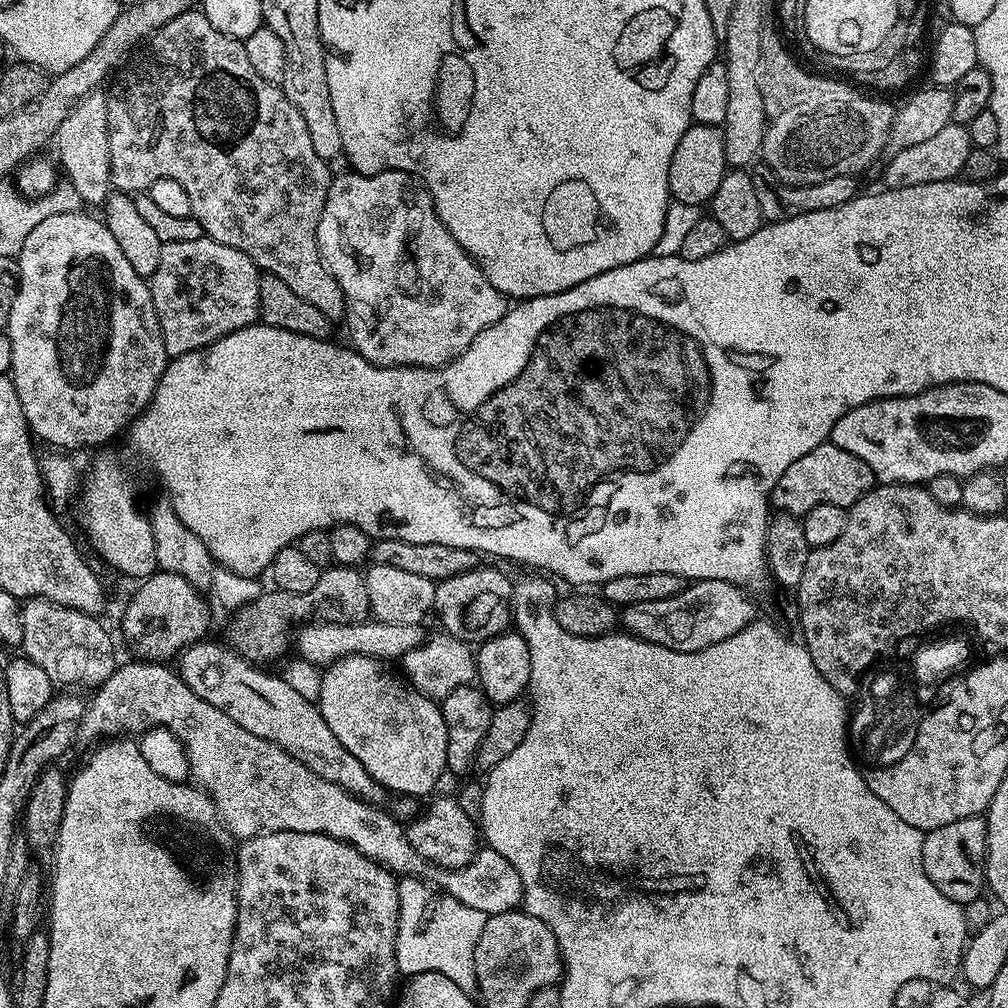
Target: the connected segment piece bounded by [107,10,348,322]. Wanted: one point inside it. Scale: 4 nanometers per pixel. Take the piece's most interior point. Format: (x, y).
(188, 105)

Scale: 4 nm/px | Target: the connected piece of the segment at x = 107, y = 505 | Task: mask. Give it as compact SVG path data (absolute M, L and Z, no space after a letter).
M100 456L92 464L92 473L85 475L78 492L80 516L88 531L88 540L96 552L124 576L147 577L157 571L154 534L150 530L147 515L136 505L132 497L132 484L122 469L116 468L112 456Z

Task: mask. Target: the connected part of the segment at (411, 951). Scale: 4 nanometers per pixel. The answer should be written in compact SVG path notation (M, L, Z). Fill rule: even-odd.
M404 878L399 881L398 902L397 973L404 978L423 972L446 974L446 978L450 978L450 982L454 982L458 990L475 993L474 946L478 946L478 934L482 934L482 926L486 926L489 916L419 878Z

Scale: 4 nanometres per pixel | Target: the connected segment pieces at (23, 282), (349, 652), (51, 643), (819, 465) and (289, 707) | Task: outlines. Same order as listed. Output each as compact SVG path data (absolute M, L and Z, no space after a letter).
M87 211L54 214L54 218L46 218L46 222L38 222L34 230L22 246L19 254L20 289L18 298L14 298L13 309L10 310L6 336L8 336L8 352L12 355L10 375L12 384L18 394L18 402L22 402L22 414L26 418L29 429L37 441L45 440L48 446L65 453L75 453L75 448L96 448L99 444L108 444L120 431L127 429L137 416L143 414L152 395L156 393L158 382L164 373L164 367L170 359L166 346L162 342L162 330L158 322L158 314L154 310L152 290L149 281L139 276L130 266L130 261L122 255L118 242L114 242L114 234L104 225L103 219L87 216Z
M375 618L362 620L358 624L312 624L308 622L299 629L300 641L295 641L294 648L297 648L299 659L327 666L340 660L343 656L372 656L375 660L391 662L392 659L401 659L406 653L422 643L426 638L424 626L419 623L409 625L395 625L394 622L382 622Z
M28 598L22 604L22 652L28 659L38 662L46 674L50 674L53 685L64 690L95 690L110 678L110 674L116 671L116 648L112 645L112 636L100 625L101 621L94 616L88 616L85 612L79 612L73 608L67 608L61 604L55 604L49 600Z
M825 442L814 446L810 454L802 454L798 462L794 462L778 478L770 497L770 504L777 513L785 516L803 518L814 506L829 504L839 508L851 508L858 498L865 496L874 486L874 477L870 466L862 462L862 458L854 458L842 446L834 446Z
M212 638L199 640L179 653L178 671L180 677L198 694L198 698L206 698L210 706L218 706L222 714L234 718L242 730L250 730L258 738L266 738L266 742L274 742L286 754L290 754L298 762L302 762L318 778L326 778L326 782L334 782L334 786L342 786L352 796L365 800L367 804L383 805L386 789L369 774L366 766L334 738L334 730L326 726L326 718L322 718L319 707L313 701L302 698L298 690L293 690L284 681L283 675L276 676L272 670L257 666L244 656L239 656L227 643L215 644Z

